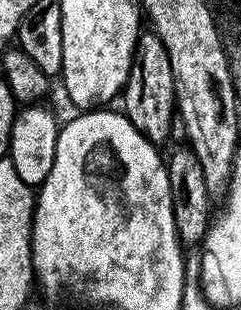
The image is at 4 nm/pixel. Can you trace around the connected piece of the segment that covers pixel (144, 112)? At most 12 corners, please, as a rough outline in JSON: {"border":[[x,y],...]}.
{"border":[[153,30],[139,37],[121,111],[151,144],[177,124],[173,66]]}

